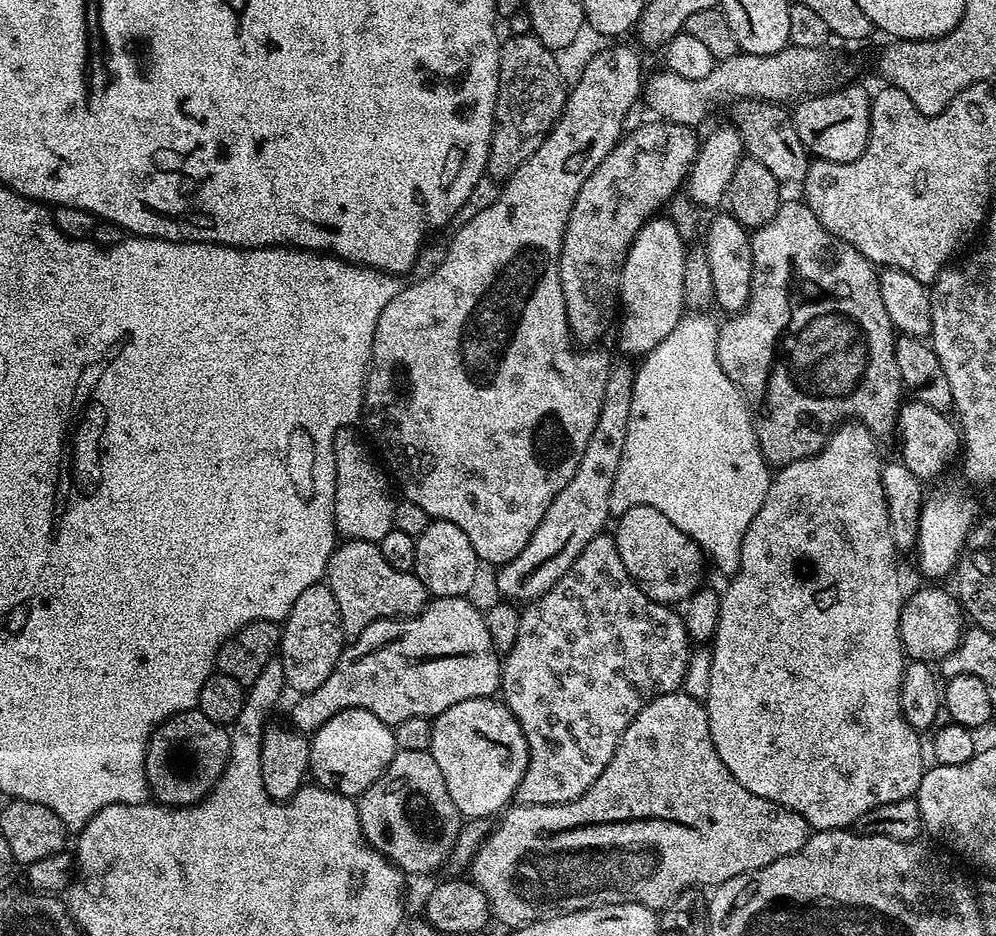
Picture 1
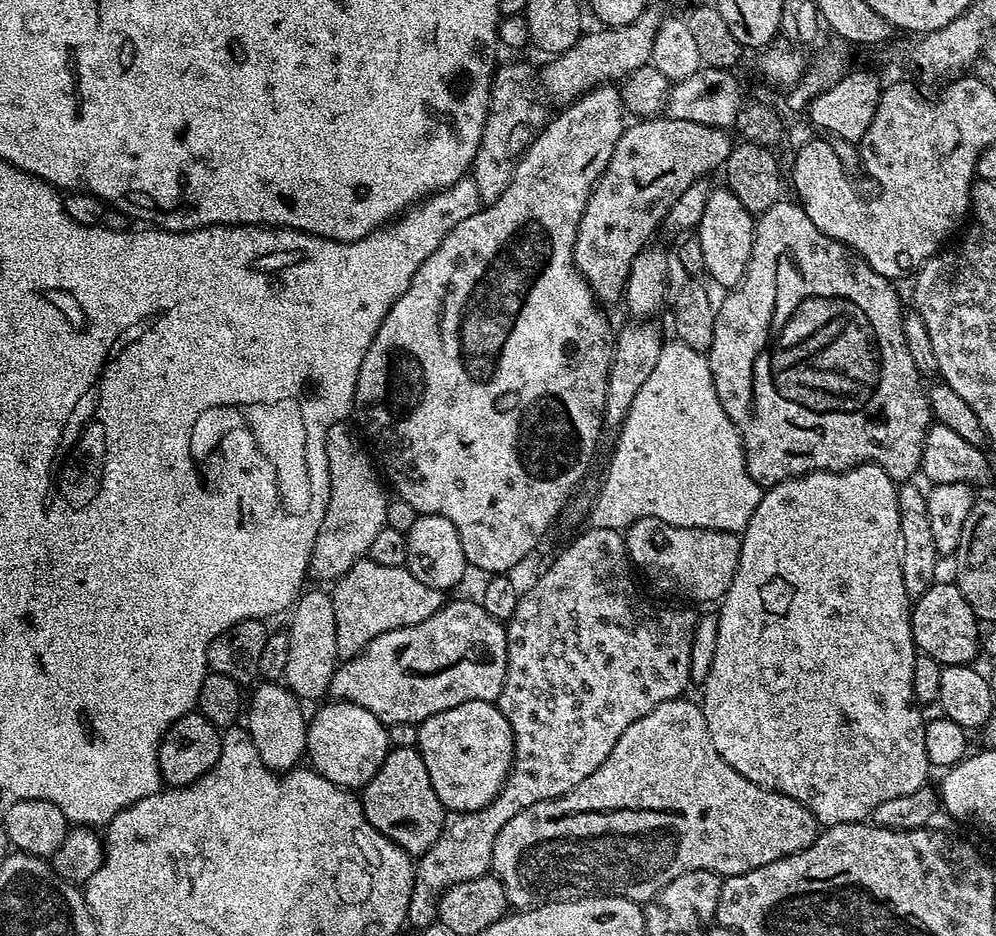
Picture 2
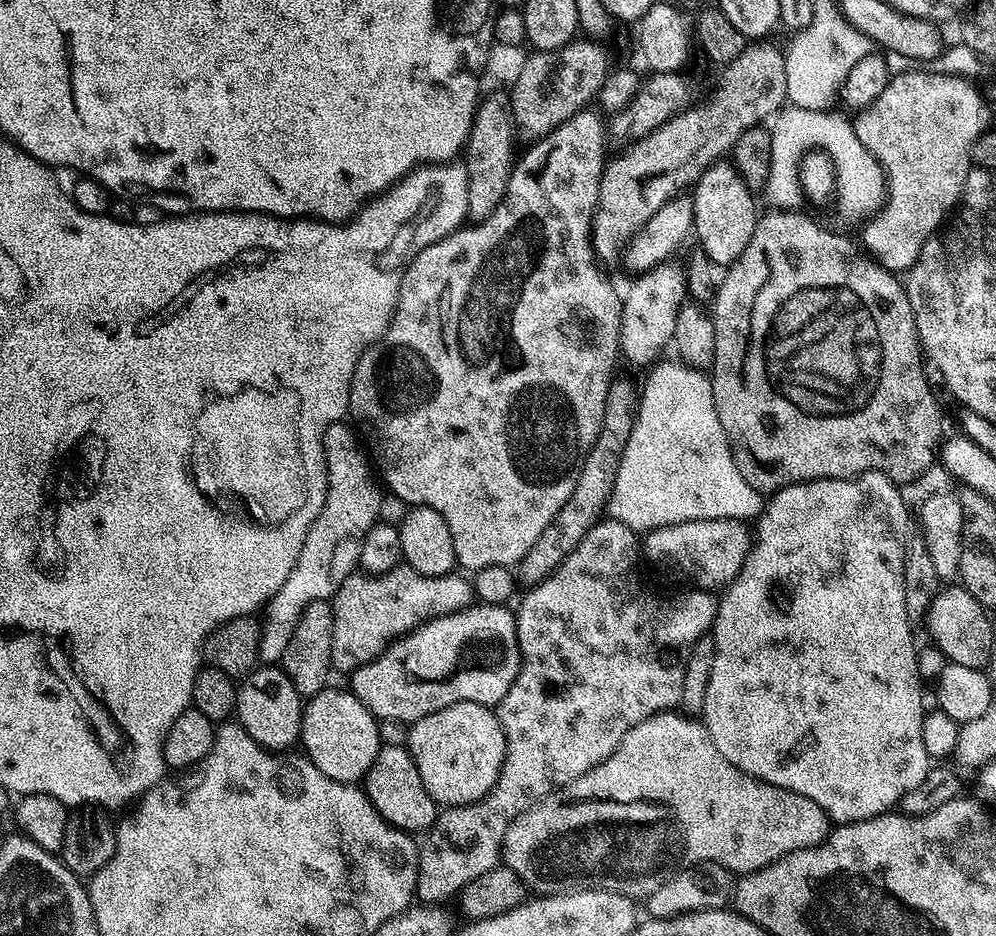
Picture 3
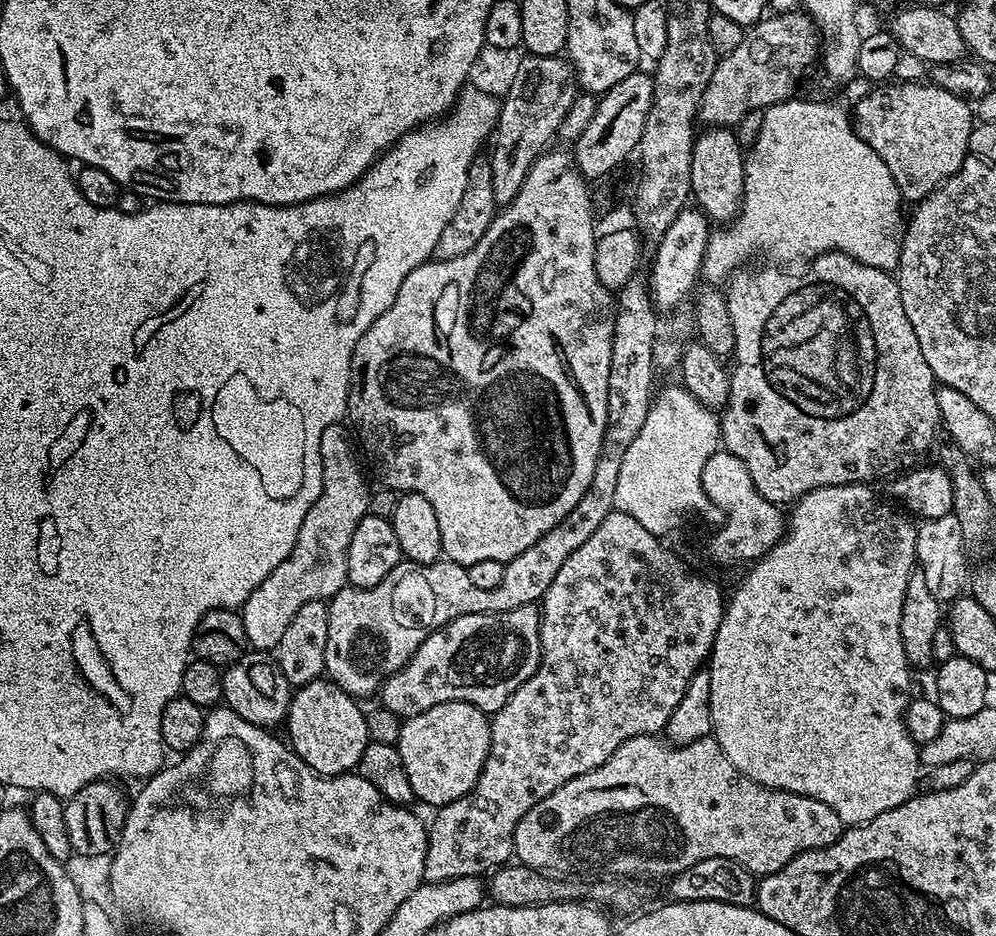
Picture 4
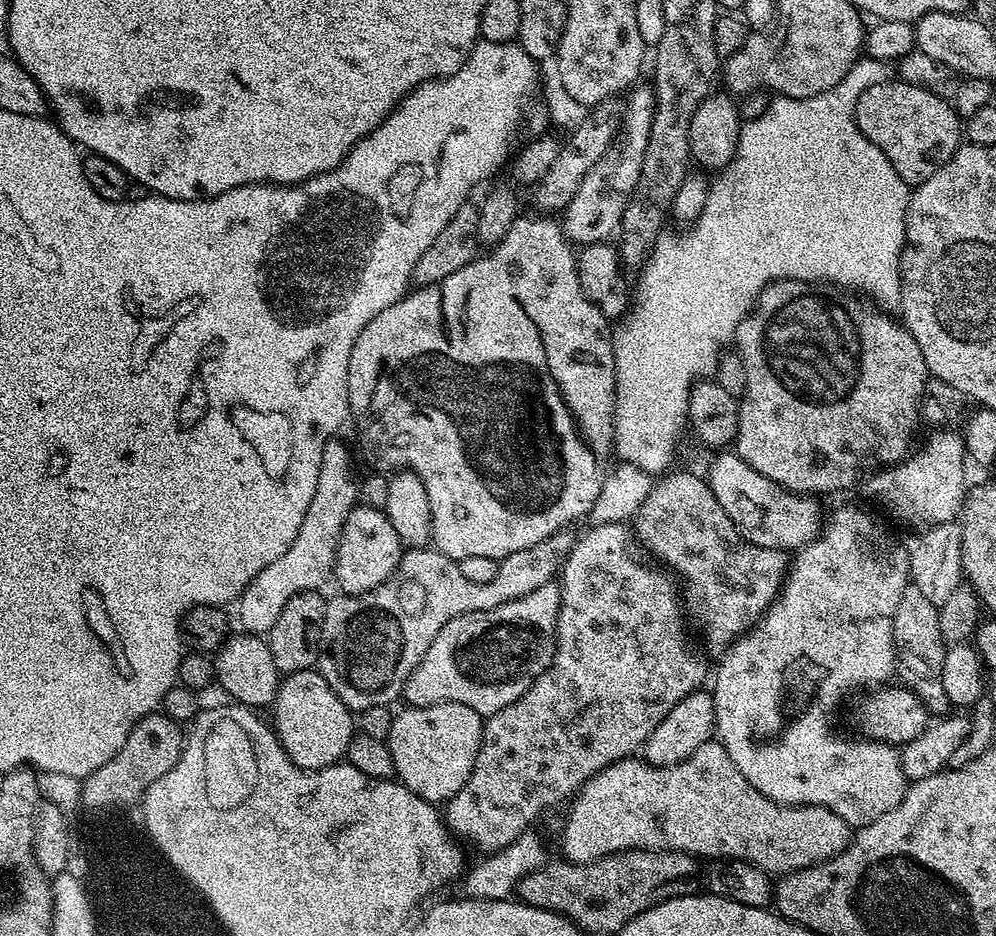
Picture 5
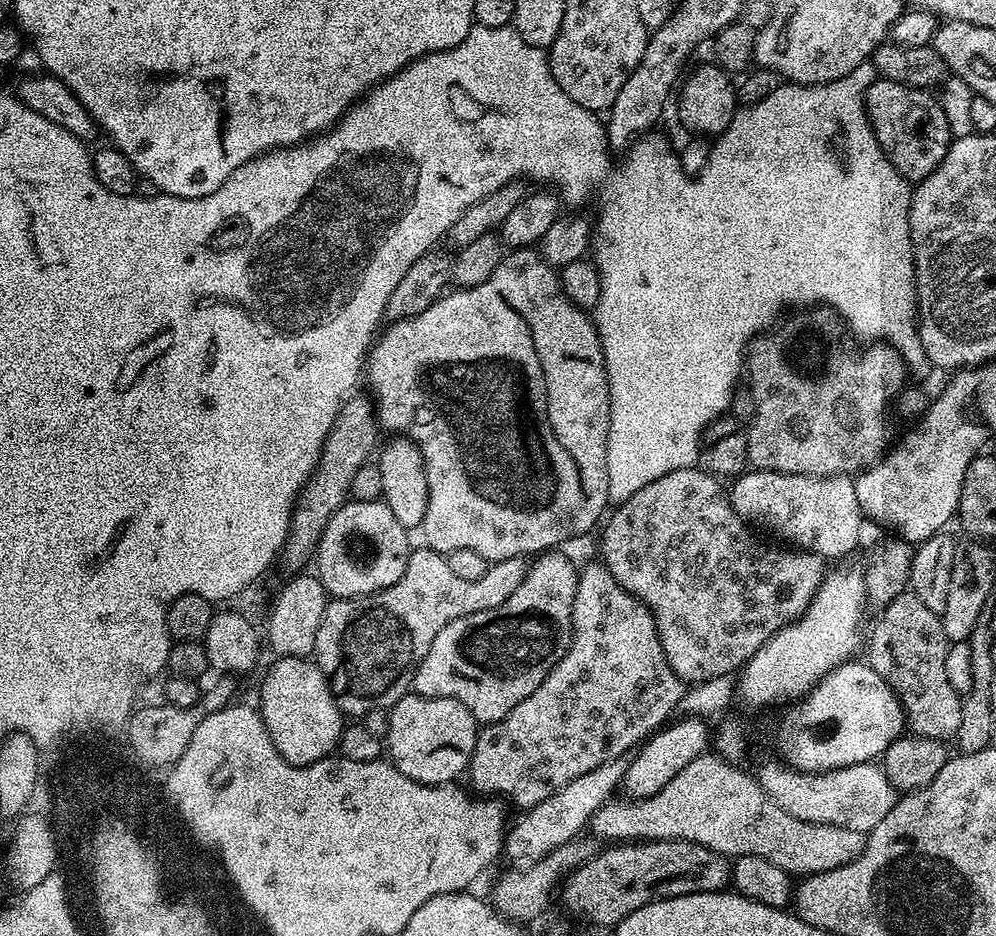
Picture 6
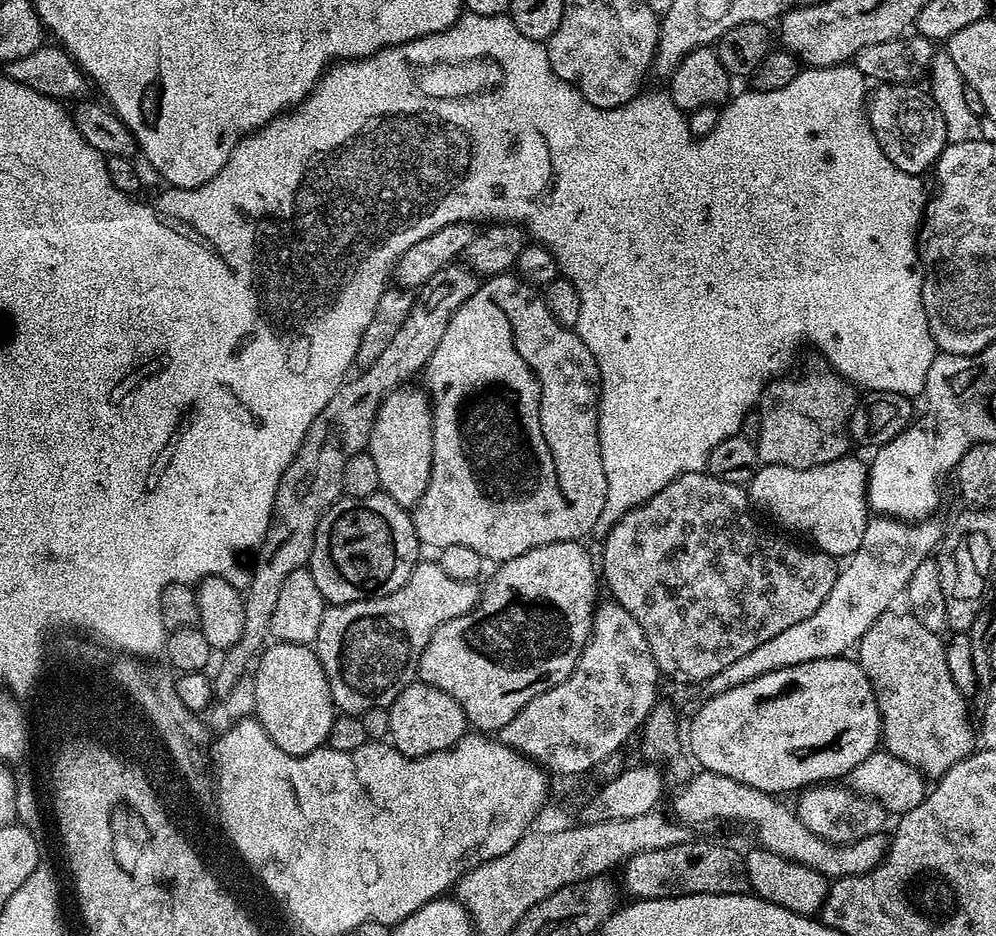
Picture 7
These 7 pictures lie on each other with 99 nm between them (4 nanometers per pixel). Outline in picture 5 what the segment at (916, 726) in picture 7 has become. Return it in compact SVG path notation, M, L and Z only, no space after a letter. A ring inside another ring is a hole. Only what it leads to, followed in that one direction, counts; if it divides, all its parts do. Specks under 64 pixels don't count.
M910 586L902 594L902 602L898 602L898 610L894 614L892 641L896 647L895 675L898 680L900 676L899 683L910 689L928 707L929 713L943 713L949 707L946 690L942 690L942 658L946 645L942 638L942 630L938 630L938 605L927 600L922 590Z

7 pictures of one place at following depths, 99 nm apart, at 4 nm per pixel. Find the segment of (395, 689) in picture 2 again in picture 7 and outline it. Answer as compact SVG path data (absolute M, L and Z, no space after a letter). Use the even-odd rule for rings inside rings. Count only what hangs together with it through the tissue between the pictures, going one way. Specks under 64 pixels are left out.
M578 540L554 542L546 546L538 546L526 554L518 554L518 558L510 558L503 561L497 567L500 569L493 574L492 581L488 585L486 583L483 585L480 601L471 610L450 622L446 622L442 626L438 626L438 630L434 630L434 634L430 638L430 642L420 659L419 679L438 690L446 690L446 694L450 694L450 698L454 698L454 702L458 702L458 706L462 706L464 716L473 729L479 730L484 734L499 733L500 728L506 726L506 722L510 722L514 718L514 714L518 714L518 710L522 710L522 706L526 706L526 702L530 702L538 694L542 694L546 690L558 686L558 682L566 682L566 678L570 678L570 674L574 670L574 666L578 662L578 658L582 654L582 650L592 633L592 616L596 612L598 603L598 597L596 597L598 568L594 563L594 556L591 556L583 548L584 546Z

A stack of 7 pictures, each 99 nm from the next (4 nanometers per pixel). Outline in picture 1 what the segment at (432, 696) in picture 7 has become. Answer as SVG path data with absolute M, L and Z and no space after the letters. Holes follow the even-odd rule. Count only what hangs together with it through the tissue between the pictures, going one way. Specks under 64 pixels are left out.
M474 698L458 702L458 706L450 706L450 710L435 717L432 720L428 751L432 753L434 762L438 762L442 782L446 782L446 790L450 790L450 798L461 817L474 820L495 817L513 803L518 786L522 782L522 774L526 774L528 765L526 734L522 734L522 726L518 726L512 711L496 698Z

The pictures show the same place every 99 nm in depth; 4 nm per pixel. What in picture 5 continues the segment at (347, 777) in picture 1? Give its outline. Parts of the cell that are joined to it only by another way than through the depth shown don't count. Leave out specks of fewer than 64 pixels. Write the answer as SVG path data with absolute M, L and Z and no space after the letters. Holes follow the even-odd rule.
M319 670L307 672L289 672L281 679L280 689L276 691L276 724L274 731L284 747L284 752L299 768L310 772L317 772L320 768L329 768L332 764L339 764L348 755L348 747L354 735L354 713L330 690L326 678L322 678Z

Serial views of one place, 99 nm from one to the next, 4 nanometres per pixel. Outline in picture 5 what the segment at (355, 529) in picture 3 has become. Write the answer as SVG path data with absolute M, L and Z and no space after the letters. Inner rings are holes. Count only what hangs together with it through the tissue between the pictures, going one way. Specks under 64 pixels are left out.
M328 440L323 447L318 486L315 487L314 498L299 526L298 536L285 554L245 585L243 594L238 598L236 607L243 626L241 629L251 635L267 635L294 594L321 589L321 585L327 578L329 580L335 569L341 530L359 501L359 483L357 476L354 476L352 456L347 446L339 440Z

